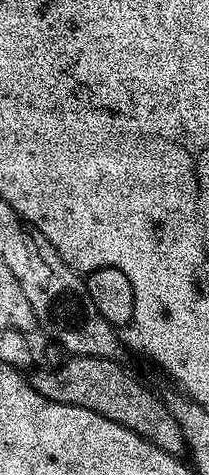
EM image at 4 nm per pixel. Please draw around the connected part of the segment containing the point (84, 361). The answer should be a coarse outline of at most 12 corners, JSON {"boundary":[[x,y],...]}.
{"boundary":[[66,358],[33,391],[184,452],[165,401],[118,360]]}

